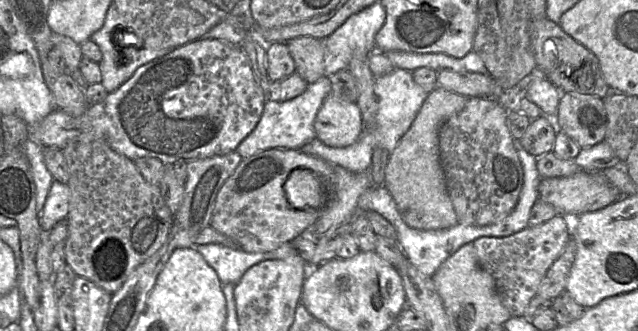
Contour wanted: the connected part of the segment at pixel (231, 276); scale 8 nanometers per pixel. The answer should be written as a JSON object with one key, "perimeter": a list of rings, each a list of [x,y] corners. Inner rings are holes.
{"perimeter":[[[220,244],[193,246],[205,261],[215,270],[222,284],[236,285],[244,273],[261,262],[283,260],[297,255],[290,244],[284,244],[270,252],[246,253],[239,248],[230,248]]]}

